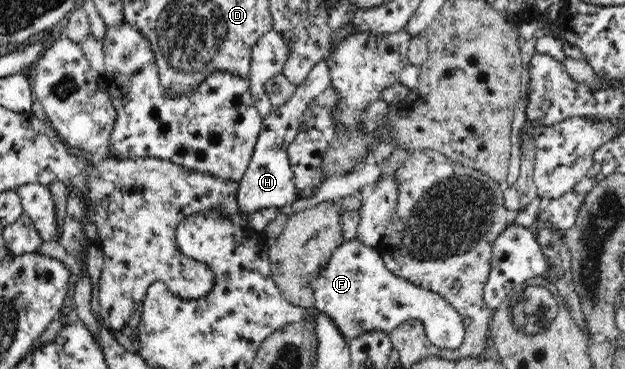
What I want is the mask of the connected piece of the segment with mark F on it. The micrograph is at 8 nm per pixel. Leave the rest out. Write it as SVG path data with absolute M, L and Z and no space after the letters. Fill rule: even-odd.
M357 239L345 240L335 247L327 265L323 265L323 269L317 273L312 288L313 311L326 313L348 341L371 329L390 334L397 325L409 319L421 321L427 339L441 350L461 347L466 334L464 319L443 297L408 279L393 275L385 266L379 250Z

